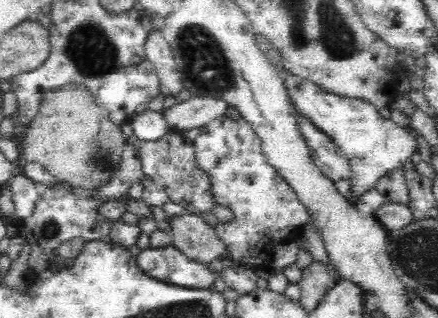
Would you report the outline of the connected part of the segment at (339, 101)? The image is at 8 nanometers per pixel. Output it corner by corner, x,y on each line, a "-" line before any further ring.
285,73
284,85
288,94
294,100
298,109
307,116
314,118
316,125
322,128
329,137
333,140
333,143
339,146
339,149
345,154
345,157
349,161
351,190
349,190
349,196
346,200
346,206
351,209
355,209
355,206
359,204
357,200
361,200
361,196
367,193
368,190
375,189
377,182
381,181
381,178
385,178
387,174
391,174
393,170
403,168
405,162
409,162
414,154
419,152
417,144
419,144
419,138
421,133
411,124
398,124
391,120
390,115
386,110
377,108
372,102
369,102
365,98
349,98
338,94
326,93
317,88
312,82
295,76
291,73

